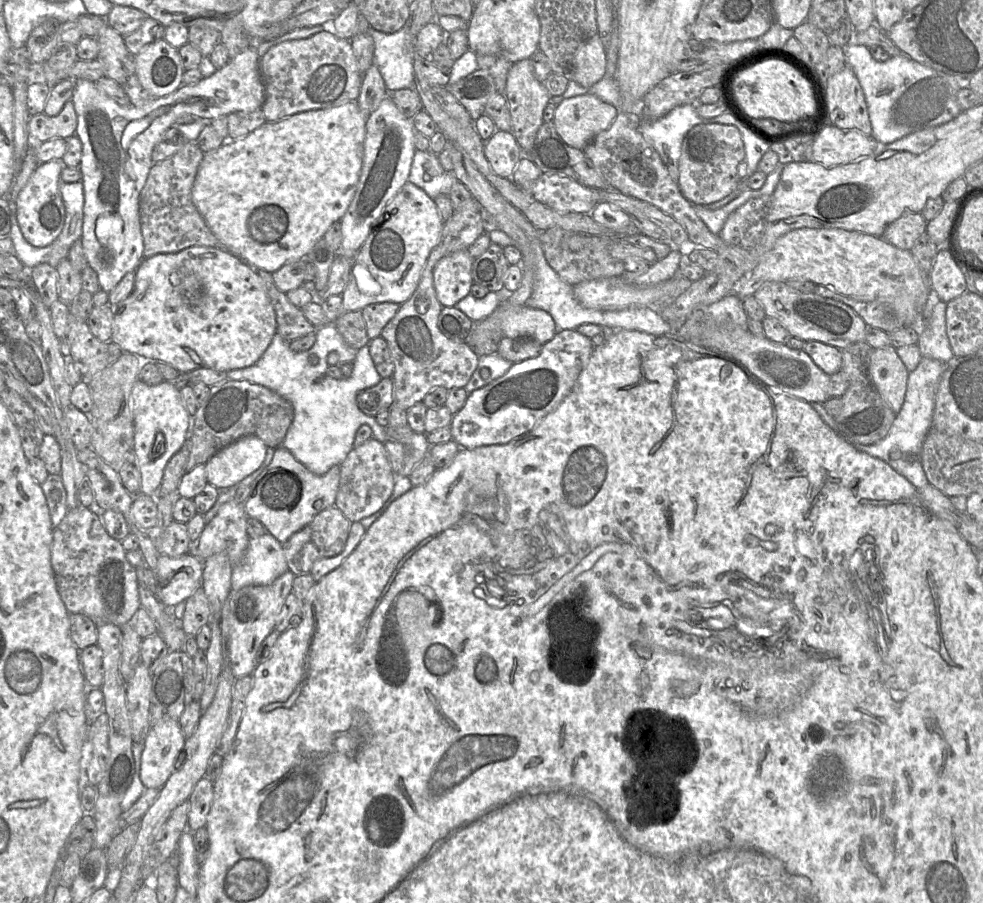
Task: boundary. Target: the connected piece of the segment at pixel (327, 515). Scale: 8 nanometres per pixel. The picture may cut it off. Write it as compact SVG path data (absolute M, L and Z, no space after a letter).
M336 507L319 512L312 521L281 543L290 570L295 576L310 573L313 563L324 557L333 557L342 552L350 531L351 521Z

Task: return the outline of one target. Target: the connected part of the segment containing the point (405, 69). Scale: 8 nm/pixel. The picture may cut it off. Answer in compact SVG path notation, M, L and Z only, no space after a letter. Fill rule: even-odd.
M409 19L401 30L391 34L369 26L368 34L373 38L375 46L373 64L379 69L388 91L412 89L412 56L406 47L409 30Z

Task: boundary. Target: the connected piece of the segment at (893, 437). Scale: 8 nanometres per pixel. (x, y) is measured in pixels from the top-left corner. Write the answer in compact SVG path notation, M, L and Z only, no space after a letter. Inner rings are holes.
M922 357L917 368L910 372L907 381L907 390L905 400L901 410L896 415L895 420L885 438L871 444L862 445L854 442L852 439L840 433L836 421L824 408L823 404L810 403L817 412L821 420L827 424L841 439L854 447L855 449L867 453L868 455L879 458L887 463L894 471L905 477L917 490L928 484L928 480L923 470L920 454L924 440L931 430L932 417L935 406L935 396L941 376L946 369L946 364L939 360ZM892 449L898 449L901 452L901 458L893 460L890 458Z

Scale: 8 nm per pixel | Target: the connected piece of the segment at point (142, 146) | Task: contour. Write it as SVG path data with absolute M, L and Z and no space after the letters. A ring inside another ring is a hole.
M250 46L210 77L202 78L193 85L182 85L173 93L156 97L141 107L121 106L101 91L95 82L76 79L71 100L77 114L75 135L82 143L80 170L84 188L84 216L80 239L87 264L95 270L102 290L107 293L113 290L125 274L136 270L144 258L139 201L140 192L153 165L151 155L155 145L166 130L173 127L175 121L183 115L197 116L200 120L213 120L236 111L262 109L265 89L259 70L260 58L257 50Z

